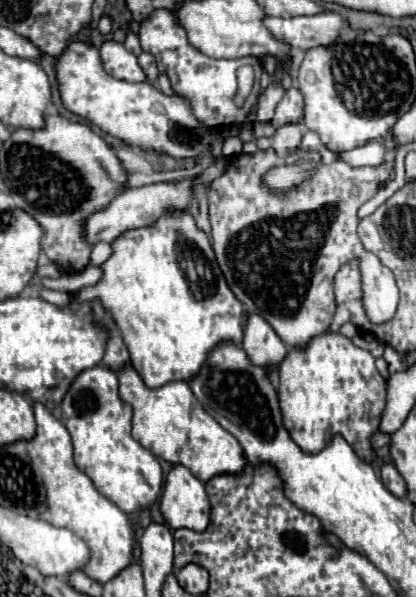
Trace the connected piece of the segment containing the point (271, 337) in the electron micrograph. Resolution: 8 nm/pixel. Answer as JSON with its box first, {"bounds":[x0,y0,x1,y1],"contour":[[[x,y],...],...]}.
{"bounds":[242,313,288,375],"contour":[[[248,313],[248,327],[242,347],[250,363],[254,363],[256,367],[264,367],[268,375],[276,371],[284,361],[284,357],[288,355],[288,347],[276,335],[270,323],[256,313]]]}

